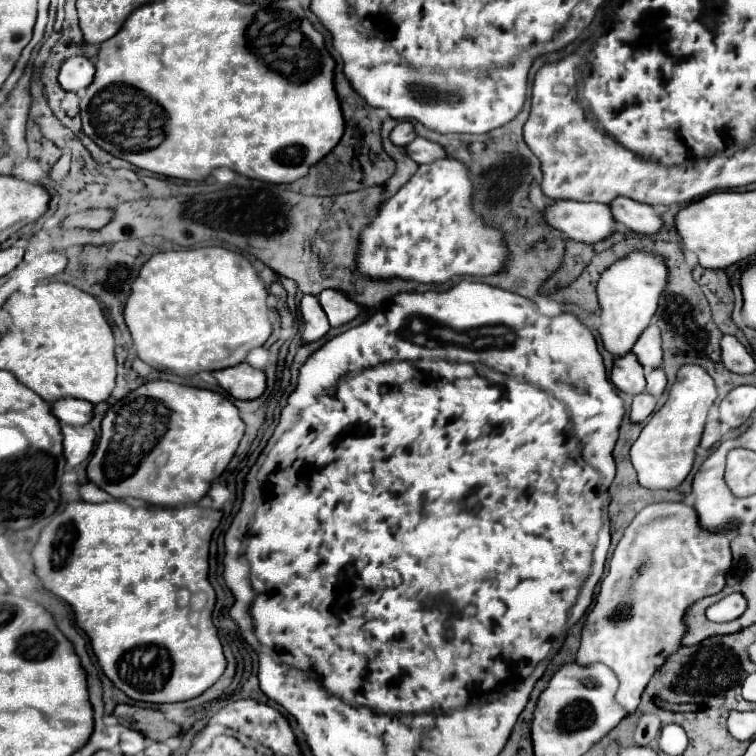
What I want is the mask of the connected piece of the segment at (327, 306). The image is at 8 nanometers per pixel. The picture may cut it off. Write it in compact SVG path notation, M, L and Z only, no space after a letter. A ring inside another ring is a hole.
M323 290L323 294L319 294L319 302L333 328L339 328L351 322L359 314L359 306L355 306L355 302L343 298L343 294L335 290Z

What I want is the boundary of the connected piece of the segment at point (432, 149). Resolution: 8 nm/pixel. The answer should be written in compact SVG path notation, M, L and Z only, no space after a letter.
M415 138L409 146L407 146L407 152L409 156L417 162L417 164L429 164L437 158L445 158L447 152L441 144L435 144L427 138Z

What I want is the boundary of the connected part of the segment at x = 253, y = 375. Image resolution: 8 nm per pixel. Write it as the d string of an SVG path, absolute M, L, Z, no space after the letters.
M241 362L239 366L231 366L227 370L217 370L213 376L233 398L241 400L259 398L267 386L265 372L249 366L247 362Z

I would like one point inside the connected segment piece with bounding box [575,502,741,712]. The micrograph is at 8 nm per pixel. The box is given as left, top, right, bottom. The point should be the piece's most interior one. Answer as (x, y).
(666, 561)

